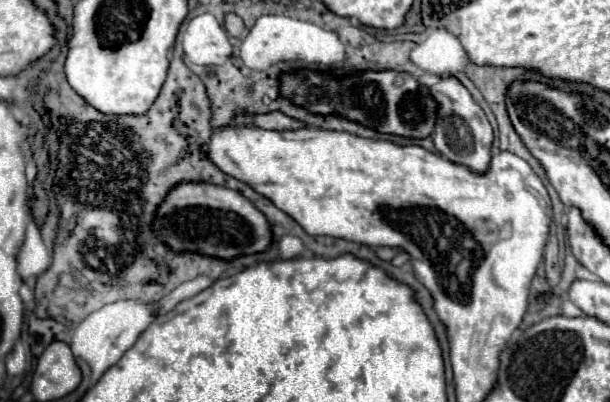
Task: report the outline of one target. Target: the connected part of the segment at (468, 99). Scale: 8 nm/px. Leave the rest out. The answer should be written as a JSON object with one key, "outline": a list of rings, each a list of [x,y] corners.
{"outline":[[[442,79],[434,87],[430,87],[434,99],[440,103],[438,109],[438,121],[436,121],[436,131],[432,135],[432,141],[440,155],[446,159],[466,165],[468,169],[474,169],[474,173],[486,173],[490,167],[490,157],[492,157],[492,143],[494,143],[494,133],[492,127],[484,115],[484,111],[476,105],[468,89],[456,81],[456,79]]]}

